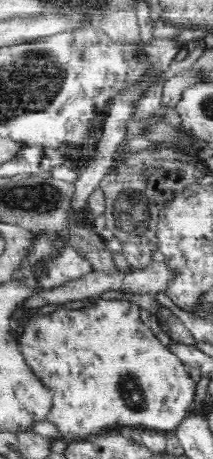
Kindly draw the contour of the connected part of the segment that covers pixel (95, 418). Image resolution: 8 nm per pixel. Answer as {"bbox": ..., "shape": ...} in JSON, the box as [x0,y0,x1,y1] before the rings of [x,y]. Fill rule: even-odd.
{"bbox":[17,298,196,440],"shape":[[[96,298],[96,303],[92,303],[90,307],[81,309],[62,309],[61,306],[44,309],[43,311],[32,313],[28,316],[24,325],[19,328],[17,338],[19,342],[19,350],[25,359],[26,365],[30,367],[31,373],[39,379],[39,382],[46,387],[47,393],[50,394],[51,402],[49,410],[45,415],[45,419],[54,423],[60,436],[68,440],[77,440],[82,438],[90,438],[94,435],[101,435],[111,430],[118,431],[122,427],[131,427],[133,425],[141,425],[142,429],[154,430],[164,434],[173,433],[179,423],[191,412],[190,405],[194,401],[196,395],[196,381],[193,381],[190,374],[186,372],[184,363],[170,351],[168,346],[164,346],[160,339],[148,328],[140,319],[140,307],[124,299],[102,299]]]}

